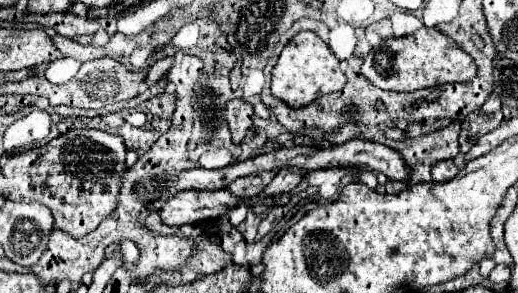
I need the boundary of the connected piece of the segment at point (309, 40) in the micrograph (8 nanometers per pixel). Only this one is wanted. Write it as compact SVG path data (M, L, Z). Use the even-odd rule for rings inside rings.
M298 32L282 50L272 70L272 94L294 108L302 108L312 100L336 92L346 84L346 76L340 70L338 58L330 52L328 44L314 32Z

